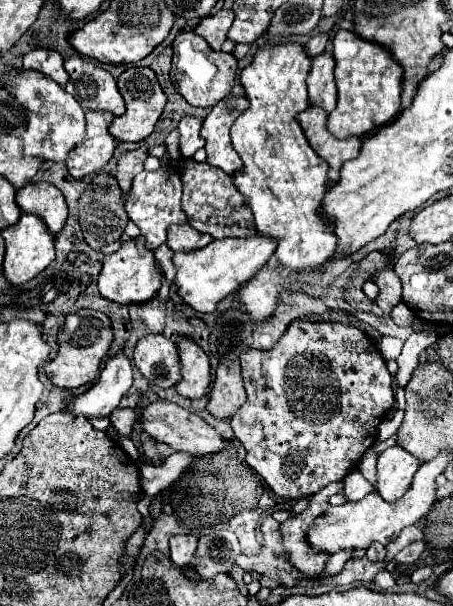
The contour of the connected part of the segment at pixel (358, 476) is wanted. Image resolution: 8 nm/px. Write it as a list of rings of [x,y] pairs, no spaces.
[[[352,471],[346,479],[344,479],[344,495],[348,499],[362,499],[364,495],[372,493],[372,483],[366,481],[366,477],[360,471]]]

